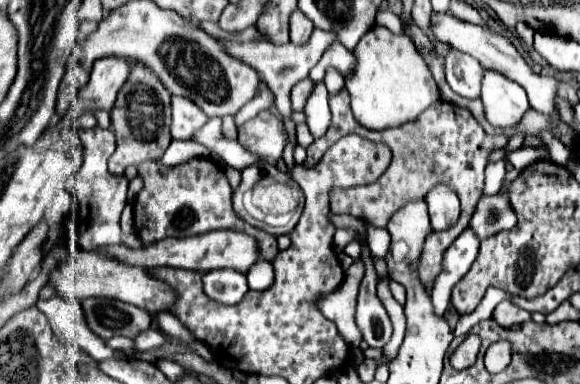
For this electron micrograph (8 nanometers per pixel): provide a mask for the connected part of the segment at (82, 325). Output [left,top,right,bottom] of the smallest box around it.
[37,295,121,363]

